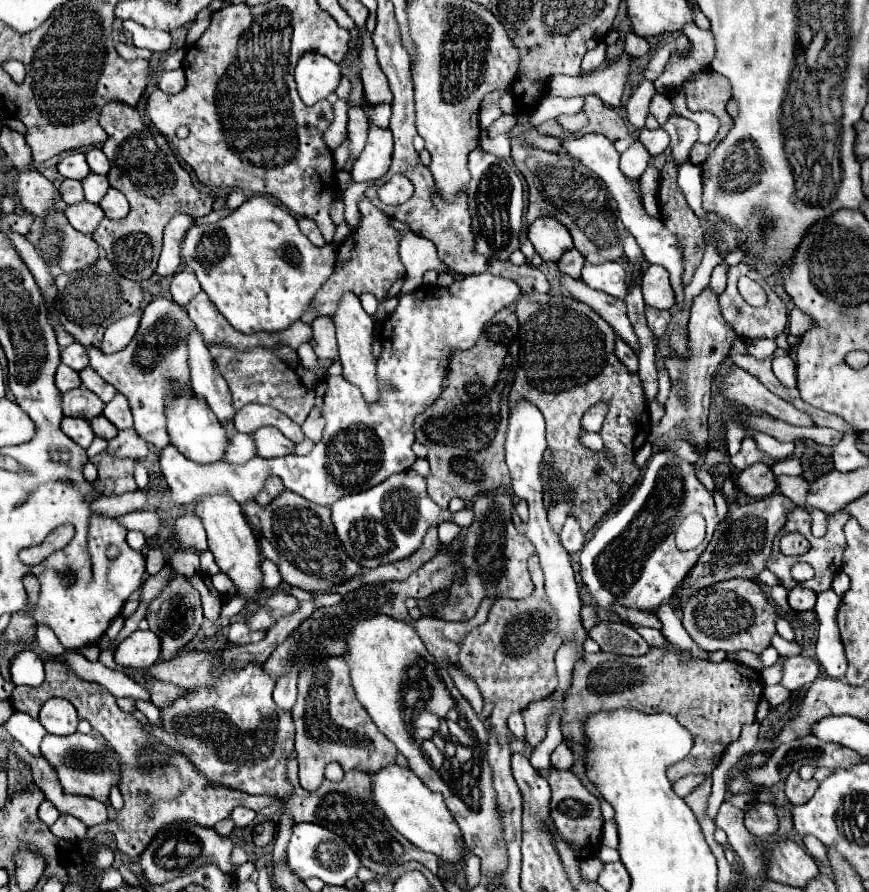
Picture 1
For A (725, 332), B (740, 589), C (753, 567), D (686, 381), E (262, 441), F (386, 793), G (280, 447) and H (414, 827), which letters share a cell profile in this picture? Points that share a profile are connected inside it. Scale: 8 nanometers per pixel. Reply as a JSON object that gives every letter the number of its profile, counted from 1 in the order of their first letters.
{"A":1,"B":2,"C":3,"D":1,"E":4,"F":5,"G":4,"H":5}

